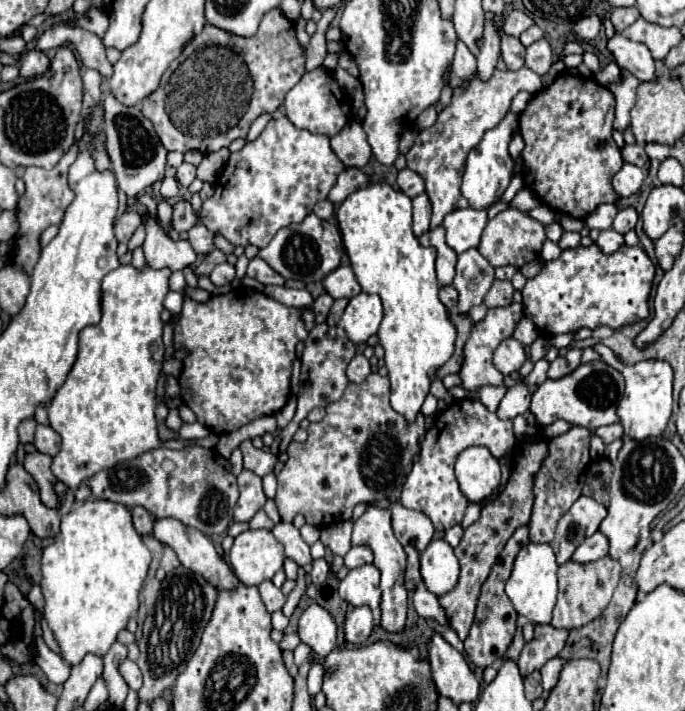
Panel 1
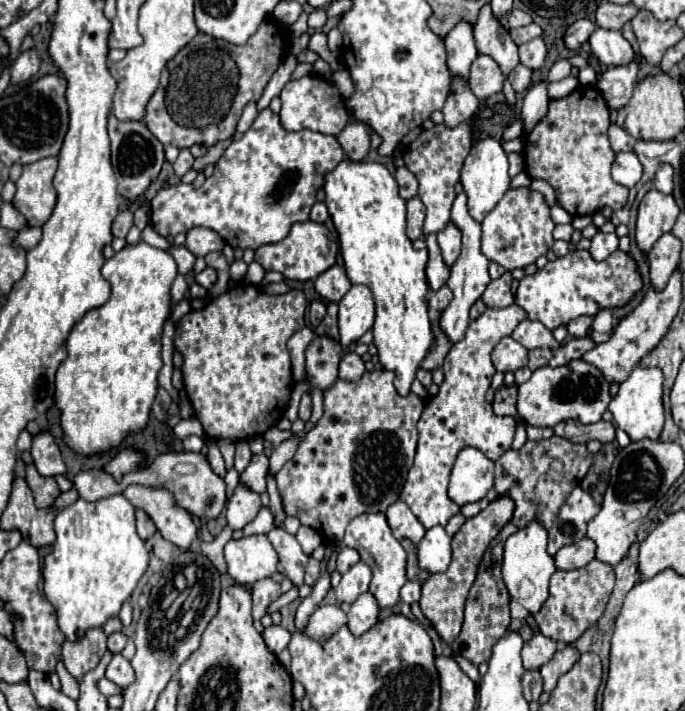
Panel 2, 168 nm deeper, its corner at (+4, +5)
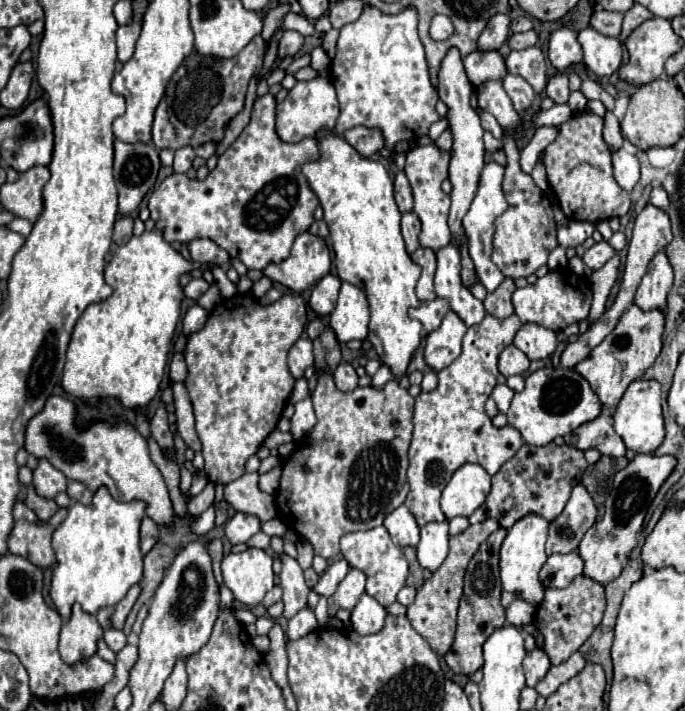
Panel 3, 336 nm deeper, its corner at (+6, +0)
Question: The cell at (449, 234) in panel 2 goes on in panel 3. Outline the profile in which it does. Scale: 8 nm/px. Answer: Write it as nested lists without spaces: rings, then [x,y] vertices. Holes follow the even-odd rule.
[[[448,244],[438,254],[438,270],[434,276],[434,292],[440,298],[446,298],[450,302],[450,308],[458,314],[458,318],[466,326],[474,326],[482,322],[486,316],[484,304],[470,294],[470,290],[462,284],[462,264],[460,264],[460,252]]]

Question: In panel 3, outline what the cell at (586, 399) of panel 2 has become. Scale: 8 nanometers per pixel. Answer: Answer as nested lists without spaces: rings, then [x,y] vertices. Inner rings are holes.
[[[540,368],[526,378],[526,388],[516,392],[506,412],[508,424],[514,426],[526,444],[546,446],[556,436],[564,436],[576,430],[580,424],[594,420],[600,414],[600,400],[592,392],[590,384],[576,370]]]

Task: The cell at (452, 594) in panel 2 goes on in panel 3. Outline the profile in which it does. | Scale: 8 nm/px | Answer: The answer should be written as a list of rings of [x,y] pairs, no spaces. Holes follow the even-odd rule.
[[[488,518],[480,524],[472,524],[470,528],[466,528],[462,534],[458,536],[450,536],[450,552],[446,556],[446,560],[440,564],[440,568],[418,588],[416,600],[414,604],[408,606],[406,616],[412,624],[412,628],[432,646],[432,650],[440,656],[444,656],[452,642],[454,642],[454,632],[456,632],[456,610],[458,610],[458,602],[462,596],[462,582],[464,582],[464,572],[466,566],[470,562],[470,558],[474,556],[474,552],[478,550],[478,546],[494,532],[498,530],[496,520]]]

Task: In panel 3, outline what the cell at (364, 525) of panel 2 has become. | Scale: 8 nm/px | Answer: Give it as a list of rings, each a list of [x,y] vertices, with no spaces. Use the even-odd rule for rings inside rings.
[[[384,526],[364,530],[364,532],[350,532],[350,534],[342,536],[340,548],[342,548],[342,556],[348,560],[348,564],[366,574],[366,592],[370,596],[374,596],[386,608],[392,602],[396,602],[398,590],[404,588],[404,584],[406,584],[408,562],[402,554],[402,548],[390,540],[390,534]]]

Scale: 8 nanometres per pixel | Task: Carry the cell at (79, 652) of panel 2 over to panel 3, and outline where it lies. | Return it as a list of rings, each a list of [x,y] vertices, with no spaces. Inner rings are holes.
[[[74,604],[70,618],[62,624],[60,632],[60,656],[68,664],[76,664],[86,656],[96,654],[96,642],[104,630],[96,622],[94,614],[88,614]]]

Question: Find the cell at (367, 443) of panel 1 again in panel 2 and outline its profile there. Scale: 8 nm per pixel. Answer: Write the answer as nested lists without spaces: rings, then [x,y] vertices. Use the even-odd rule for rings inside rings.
[[[386,369],[366,371],[358,381],[338,379],[334,387],[324,393],[324,415],[304,435],[294,457],[276,473],[284,513],[298,517],[302,525],[316,529],[324,537],[324,543],[342,539],[344,529],[354,515],[384,513],[388,505],[400,497],[402,483],[406,481],[406,473],[416,453],[416,423],[424,411],[424,401],[414,393],[400,397],[392,381],[394,373]]]

